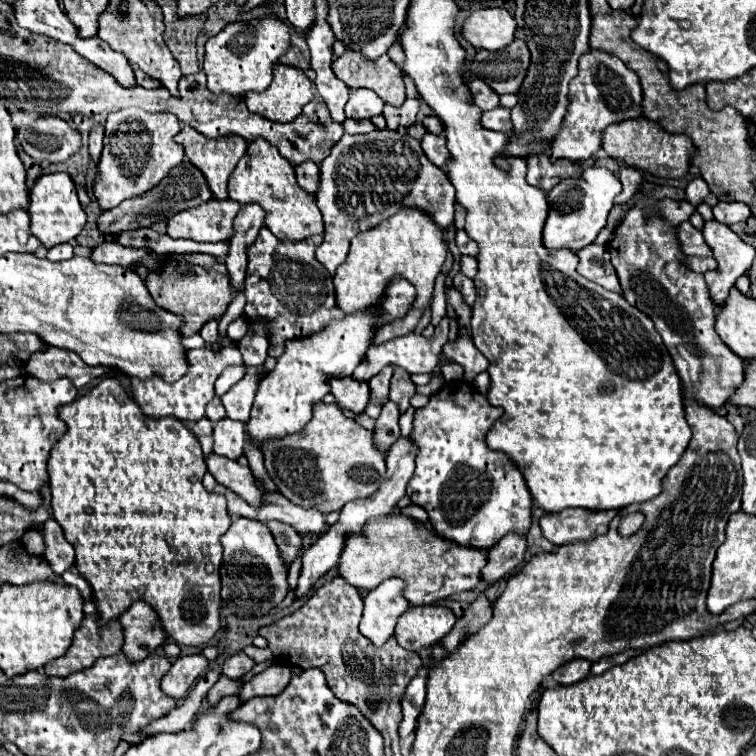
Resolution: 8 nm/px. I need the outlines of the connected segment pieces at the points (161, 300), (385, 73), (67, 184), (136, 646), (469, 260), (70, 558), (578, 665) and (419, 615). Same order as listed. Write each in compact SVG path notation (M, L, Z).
M178 254L164 272L148 272L146 288L160 308L184 316L182 336L194 336L206 322L220 320L234 298L224 262L210 254Z
M346 50L334 60L332 70L350 88L370 88L386 104L400 106L406 100L402 70L390 60L388 54L376 60L366 60L362 52Z
M56 172L56 174L46 174L38 178L30 190L30 196L32 196L32 202L28 208L28 214L32 220L30 230L46 248L72 242L80 234L82 226L86 224L86 212L78 200L74 180L70 178L68 172Z
M136 600L122 616L120 624L124 628L124 654L130 660L142 660L156 646L166 640L166 632L156 610L144 602Z
M462 256L460 258L460 272L462 274L466 274L468 278L474 278L474 274L476 274L476 260L472 258L472 256Z
M48 518L44 522L42 528L44 534L44 558L48 560L48 564L52 566L52 570L62 576L66 570L72 570L76 564L76 556L74 556L74 546L66 540L60 524L54 518Z
M576 658L576 660L570 660L568 664L560 666L552 678L558 682L558 684L576 684L580 680L584 680L590 672L590 662L588 660L582 660L582 658Z
M428 604L428 606L410 606L396 624L396 640L414 652L420 648L432 646L442 640L456 624L456 616L450 608Z

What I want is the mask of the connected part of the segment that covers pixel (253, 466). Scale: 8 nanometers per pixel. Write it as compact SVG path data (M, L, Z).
M244 448L244 454L246 454L246 458L248 458L250 470L256 474L256 478L262 480L264 490L266 490L266 492L276 492L276 484L272 482L270 474L268 474L266 468L264 468L264 456L262 456L262 452L256 452L256 448Z

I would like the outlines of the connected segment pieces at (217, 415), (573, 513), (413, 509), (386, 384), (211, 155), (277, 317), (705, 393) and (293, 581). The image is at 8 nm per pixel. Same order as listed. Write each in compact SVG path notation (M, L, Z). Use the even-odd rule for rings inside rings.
M214 396L210 402L208 402L208 406L206 406L206 418L210 420L210 422L218 422L220 418L224 418L224 404L222 404L222 400L218 398L218 396Z
M566 508L556 514L544 514L540 518L540 528L546 540L552 544L570 544L572 540L586 540L604 536L608 532L608 524L618 510L596 512L586 508Z
M409 504L407 507L402 508L400 512L414 517L420 524L426 524L429 521L428 513L422 507L415 504Z
M384 366L380 374L376 374L372 380L368 380L370 386L370 400L376 404L386 404L388 392L390 392L390 378L392 378L392 368Z
M182 126L176 134L176 142L184 146L186 158L204 172L214 198L228 198L228 176L236 168L236 162L244 156L248 144L240 136L208 138L188 126Z
M266 226L260 230L256 242L248 248L248 270L246 270L246 280L244 280L244 294L246 294L246 308L244 308L244 314L246 316L268 316L268 320L272 320L272 344L270 344L270 356L282 356L284 354L284 348L286 348L286 342L288 340L296 340L296 338L308 338L312 334L318 334L322 328L326 328L334 318L344 318L340 316L340 310L336 308L336 300L334 300L334 286L332 286L332 276L326 272L324 266L320 266L320 262L314 258L314 252L316 248L320 246L322 242L322 236L310 236L310 238L304 238L304 240L296 240L296 242L282 242L278 240Z
M642 200L626 214L622 224L614 228L614 238L606 244L606 250L612 256L624 298L652 318L664 344L684 344L700 358L702 366L694 382L694 394L706 406L716 408L722 406L744 380L744 362L716 334L716 308L710 300L706 280L686 266L686 254L678 242L678 226L686 222L694 210L688 200Z
M302 548L295 559L295 561L290 565L289 573L288 573L288 584L289 589L294 589L297 585L298 578L300 575L300 570L302 566L302 555L303 555L304 549Z

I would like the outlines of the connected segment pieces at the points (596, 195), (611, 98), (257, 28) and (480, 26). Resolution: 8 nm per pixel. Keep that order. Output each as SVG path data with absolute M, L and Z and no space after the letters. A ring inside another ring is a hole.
M592 166L582 172L580 178L566 178L548 192L548 220L544 226L544 246L546 248L568 248L580 250L598 236L606 226L608 212L614 206L614 198L622 192L620 178L602 166Z
M590 50L580 56L578 62L578 74L570 82L570 94L568 94L568 110L562 120L562 126L552 140L552 158L568 158L568 160L586 160L594 152L600 150L602 144L602 132L610 124L618 124L622 120L634 120L642 118L642 86L630 68L624 66L624 62L608 54L604 50Z
M276 14L262 20L228 22L222 32L208 38L204 72L212 92L244 96L246 92L264 92L272 82L272 68L290 48L290 28Z
M486 8L470 14L462 26L462 34L476 48L500 50L514 42L516 28L516 20L508 10Z

